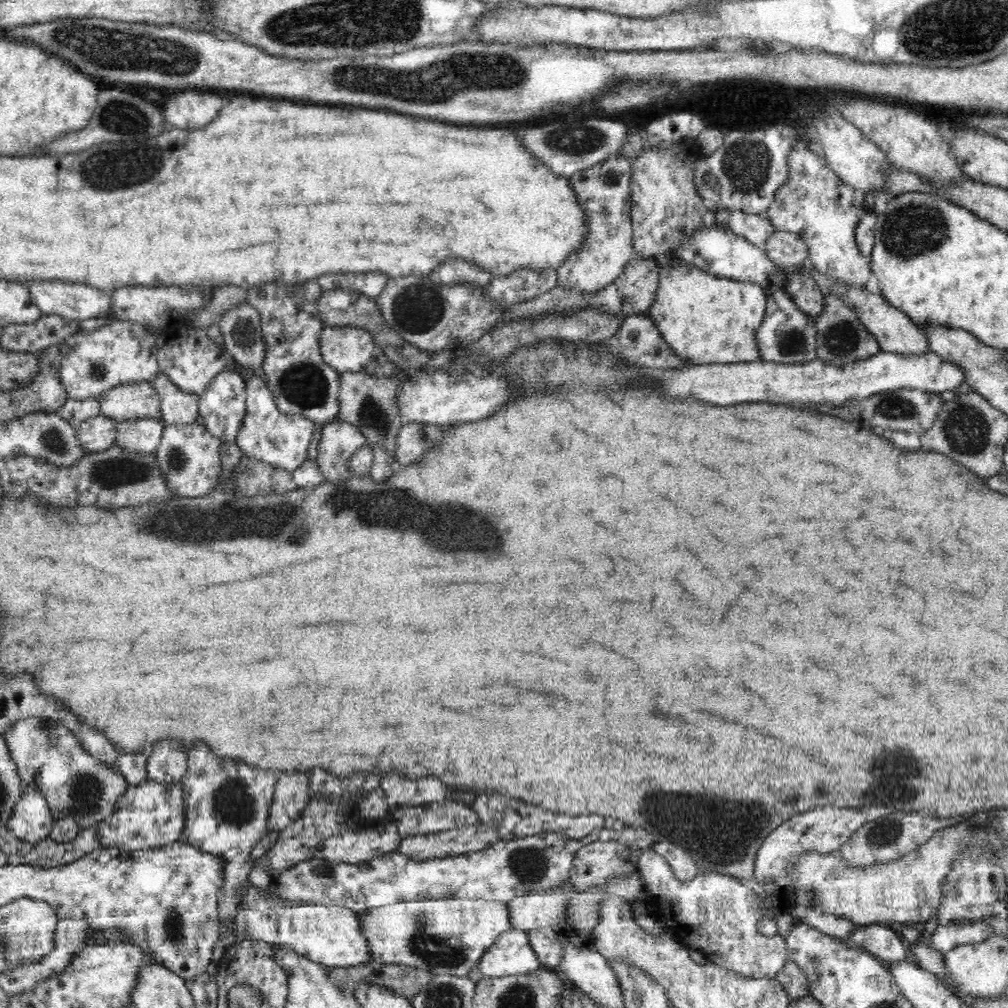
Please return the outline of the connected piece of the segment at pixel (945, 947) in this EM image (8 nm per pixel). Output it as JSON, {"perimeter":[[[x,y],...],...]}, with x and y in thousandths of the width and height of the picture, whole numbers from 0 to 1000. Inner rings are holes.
{"perimeter":[[[956,913],[950,917],[932,917],[925,927],[924,935],[927,939],[938,946],[952,936],[974,935],[984,928],[985,917],[979,913]]]}

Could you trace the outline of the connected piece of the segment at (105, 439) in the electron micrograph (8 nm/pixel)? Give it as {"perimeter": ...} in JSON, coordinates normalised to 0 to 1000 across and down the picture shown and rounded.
{"perimeter":[[[101,411],[77,421],[75,426],[83,444],[99,448],[116,441],[117,419],[117,416]]]}

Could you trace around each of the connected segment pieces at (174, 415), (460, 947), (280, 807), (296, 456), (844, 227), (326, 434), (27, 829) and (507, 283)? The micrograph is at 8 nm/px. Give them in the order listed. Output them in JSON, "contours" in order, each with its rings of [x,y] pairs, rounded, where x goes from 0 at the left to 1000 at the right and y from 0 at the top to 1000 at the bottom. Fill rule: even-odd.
{"contours":[[[[158,367],[148,381],[157,389],[160,398],[160,415],[165,422],[189,420],[197,417],[198,393],[179,387],[163,367]]],[[[411,892],[360,903],[355,907],[366,953],[425,961],[433,967],[462,969],[498,924],[508,921],[503,896],[479,892]]],[[[284,764],[273,778],[273,787],[268,802],[266,824],[284,821],[308,796],[310,766],[306,764]]],[[[246,375],[244,384],[246,410],[240,419],[234,440],[241,450],[248,454],[260,455],[287,473],[306,456],[306,442],[310,435],[313,435],[313,420],[301,413],[282,411],[278,408],[262,375]]],[[[789,146],[781,153],[781,177],[778,185],[774,185],[769,190],[769,197],[764,202],[760,214],[764,215],[770,228],[787,230],[798,235],[804,247],[804,256],[799,262],[808,262],[815,271],[837,279],[851,283],[859,283],[863,276],[864,263],[855,254],[851,239],[849,239],[849,226],[855,213],[855,205],[852,203],[852,191],[847,186],[838,183],[825,169],[815,156],[811,155],[803,148]]],[[[334,416],[320,422],[315,435],[317,438],[313,455],[323,476],[336,479],[349,473],[344,466],[344,456],[348,450],[364,440],[363,433],[358,427],[350,421]]],[[[25,781],[23,789],[15,796],[7,821],[16,831],[35,836],[51,827],[54,809],[44,787],[36,781]]],[[[514,265],[499,275],[490,275],[480,285],[480,293],[492,297],[498,305],[542,292],[553,283],[553,268],[550,265],[530,267]]]]}

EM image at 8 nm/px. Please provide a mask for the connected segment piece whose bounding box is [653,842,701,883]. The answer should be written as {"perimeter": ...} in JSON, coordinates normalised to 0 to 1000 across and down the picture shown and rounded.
{"perimeter":[[[651,835],[648,843],[652,847],[657,848],[663,855],[667,866],[669,866],[669,870],[671,870],[675,876],[688,873],[692,865],[695,864],[686,849],[681,847],[681,843],[673,841],[670,837],[665,835]]]}

